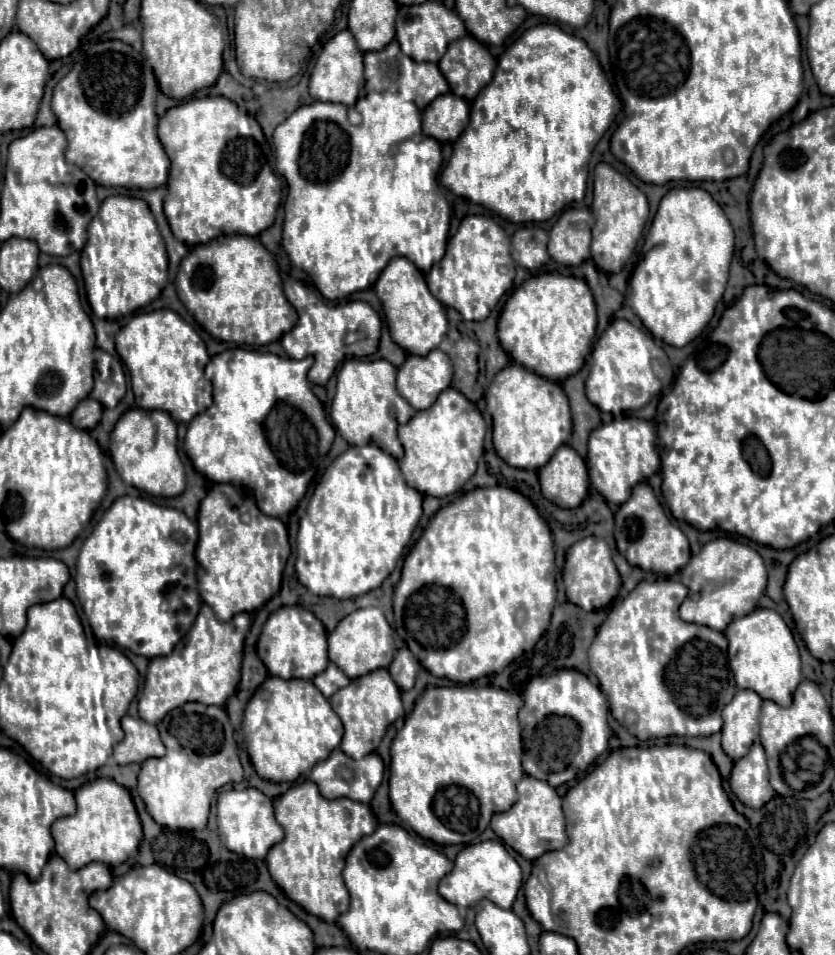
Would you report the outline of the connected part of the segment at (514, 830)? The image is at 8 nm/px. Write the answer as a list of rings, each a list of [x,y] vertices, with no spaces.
[[[524,776],[518,782],[518,794],[520,794],[518,802],[508,812],[494,814],[490,826],[496,832],[496,836],[502,838],[504,844],[512,846],[526,860],[536,860],[548,850],[564,848],[568,842],[566,820],[562,812],[562,800],[556,794],[556,790],[548,782]]]

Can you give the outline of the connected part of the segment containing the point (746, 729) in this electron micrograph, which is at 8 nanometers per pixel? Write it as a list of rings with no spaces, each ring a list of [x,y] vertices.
[[[738,690],[722,710],[722,748],[730,760],[742,758],[758,736],[758,716],[762,698],[752,690]]]

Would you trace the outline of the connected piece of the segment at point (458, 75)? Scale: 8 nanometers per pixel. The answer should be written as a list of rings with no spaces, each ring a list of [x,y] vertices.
[[[464,36],[448,46],[446,54],[438,62],[438,68],[448,80],[450,90],[472,102],[492,80],[496,60],[484,44],[472,36]]]

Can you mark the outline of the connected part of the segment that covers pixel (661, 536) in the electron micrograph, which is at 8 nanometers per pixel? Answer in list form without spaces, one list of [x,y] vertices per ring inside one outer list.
[[[638,484],[632,490],[632,496],[620,506],[616,512],[616,544],[618,552],[624,554],[624,558],[642,570],[666,574],[672,576],[678,570],[682,570],[690,560],[690,546],[688,538],[680,528],[676,528],[664,514],[658,498],[654,496],[652,488],[648,484]]]

